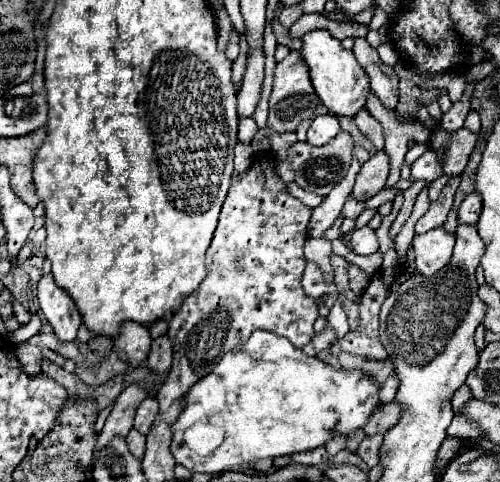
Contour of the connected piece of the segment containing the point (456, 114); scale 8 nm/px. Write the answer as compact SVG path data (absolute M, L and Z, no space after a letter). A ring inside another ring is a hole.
M467 80L465 84L465 90L463 90L463 96L459 102L453 102L453 106L449 108L449 112L443 112L441 116L441 126L447 130L447 132L455 132L463 126L463 120L467 116L467 112L471 110L471 98L473 98L473 88L475 88L477 80Z

